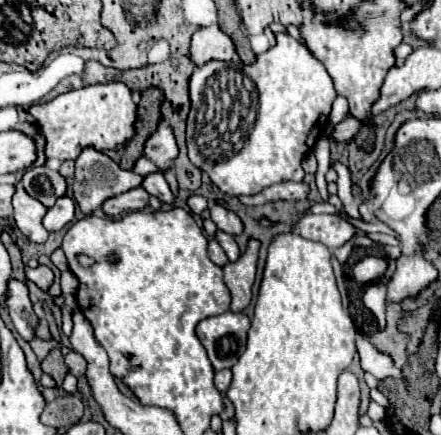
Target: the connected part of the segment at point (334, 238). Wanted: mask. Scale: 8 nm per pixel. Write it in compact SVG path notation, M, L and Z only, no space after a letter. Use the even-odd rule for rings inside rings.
M307 214L299 220L297 230L303 238L323 242L329 250L343 246L357 234L357 230L347 220L329 214Z

